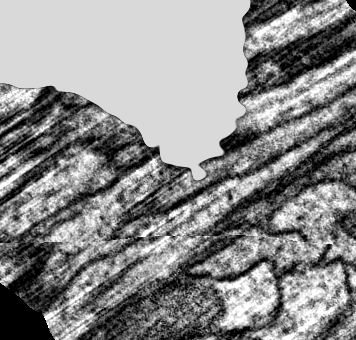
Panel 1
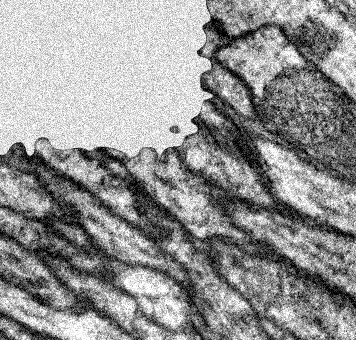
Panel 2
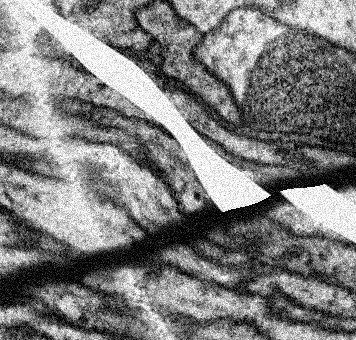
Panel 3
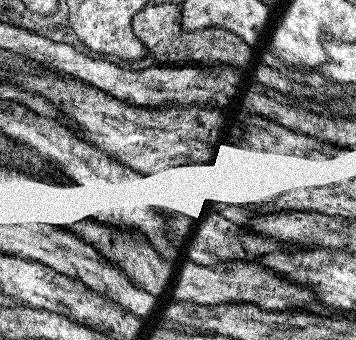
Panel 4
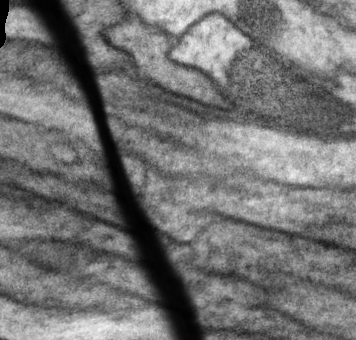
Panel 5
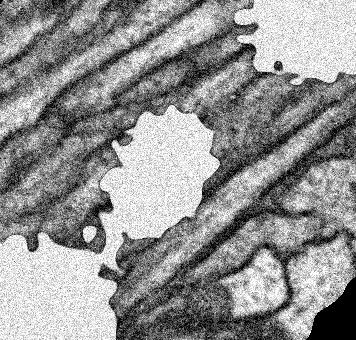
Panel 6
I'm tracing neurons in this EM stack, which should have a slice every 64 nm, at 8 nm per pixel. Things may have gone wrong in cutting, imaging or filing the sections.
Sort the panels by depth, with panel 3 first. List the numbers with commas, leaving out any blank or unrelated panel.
3, 2, 5, 1, 6, 4

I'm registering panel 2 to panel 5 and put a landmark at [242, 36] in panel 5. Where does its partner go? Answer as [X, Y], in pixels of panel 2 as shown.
[296, 55]

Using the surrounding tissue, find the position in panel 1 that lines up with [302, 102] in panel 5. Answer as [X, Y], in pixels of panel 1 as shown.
[146, 324]

